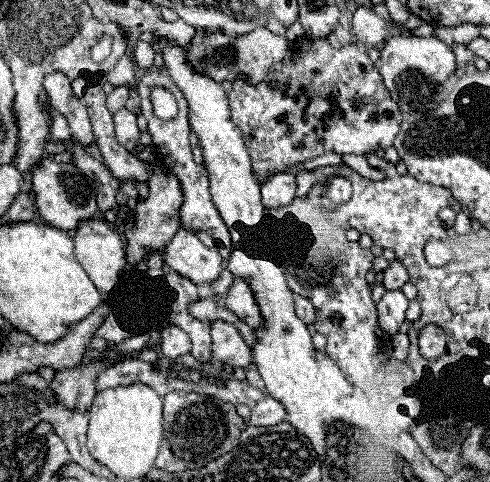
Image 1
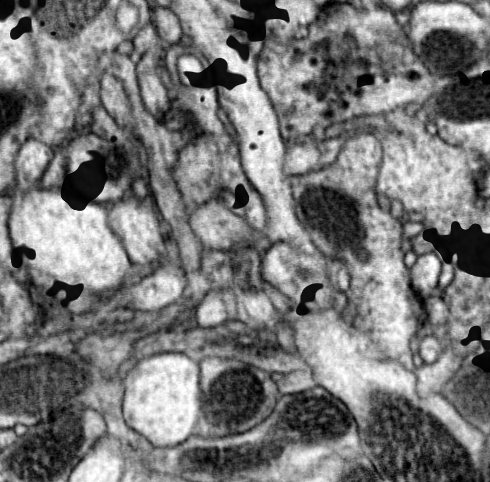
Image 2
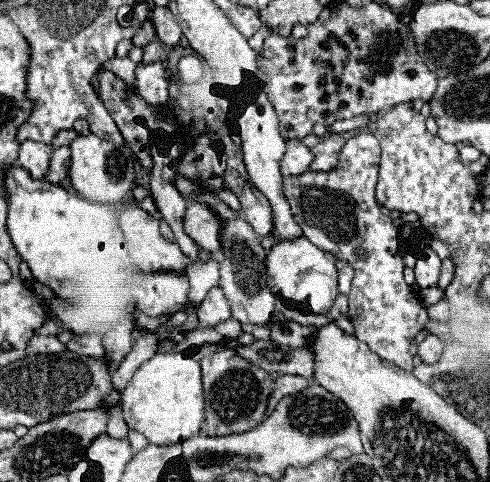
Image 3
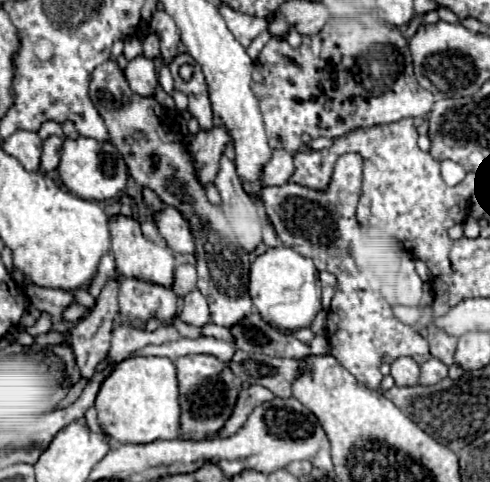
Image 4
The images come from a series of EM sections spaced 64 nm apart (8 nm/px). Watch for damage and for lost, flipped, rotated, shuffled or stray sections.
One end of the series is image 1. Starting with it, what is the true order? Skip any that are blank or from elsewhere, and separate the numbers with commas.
1, 2, 3, 4

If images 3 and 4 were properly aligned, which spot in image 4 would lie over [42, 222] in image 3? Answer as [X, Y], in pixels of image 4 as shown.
[26, 214]

